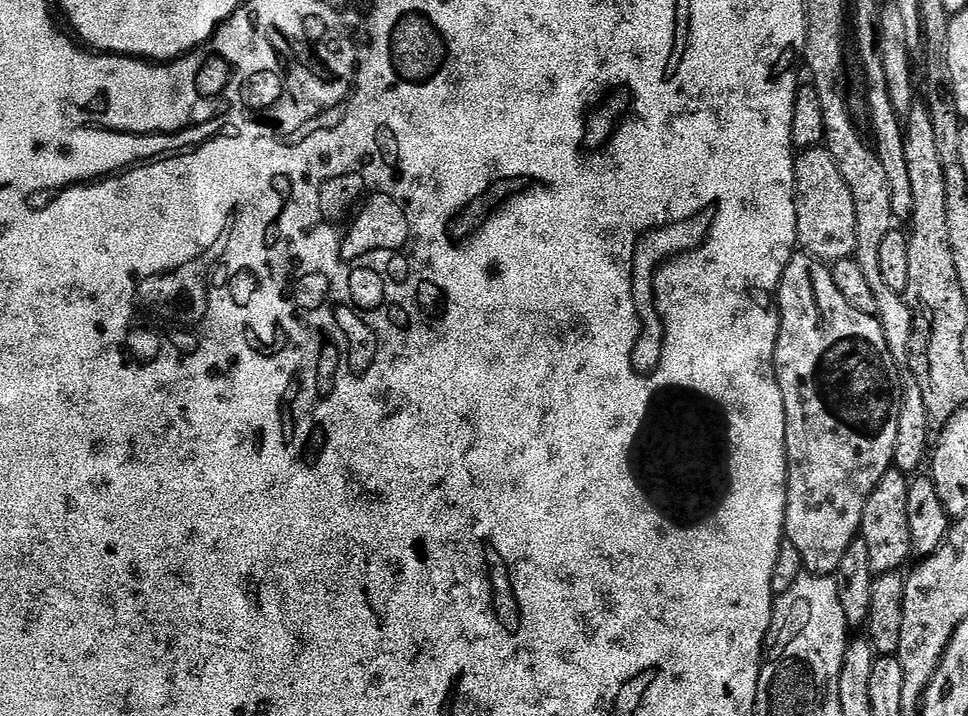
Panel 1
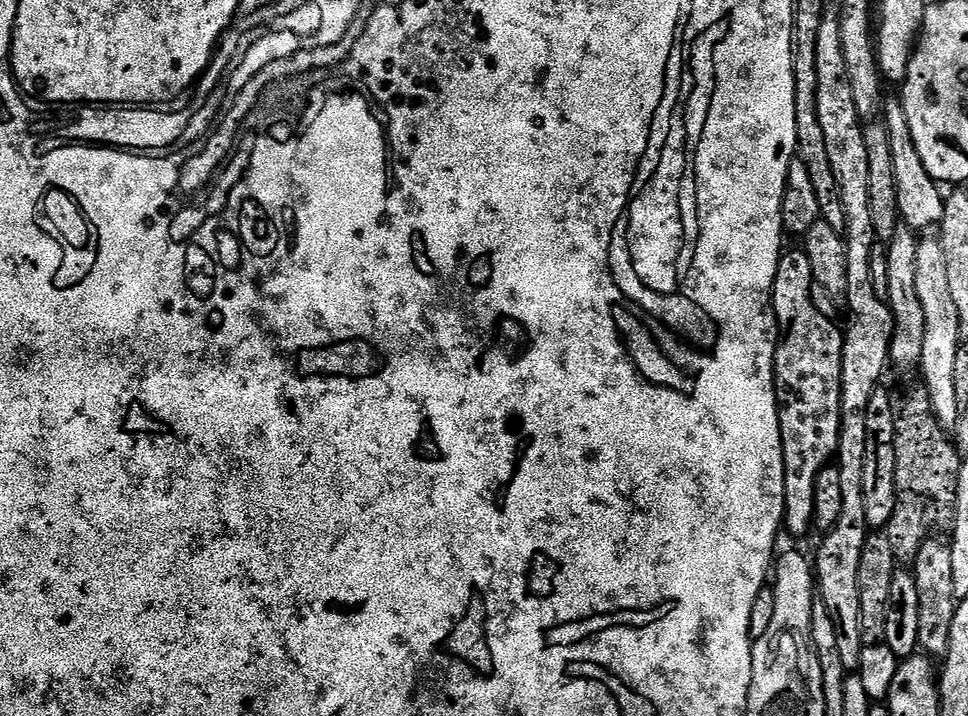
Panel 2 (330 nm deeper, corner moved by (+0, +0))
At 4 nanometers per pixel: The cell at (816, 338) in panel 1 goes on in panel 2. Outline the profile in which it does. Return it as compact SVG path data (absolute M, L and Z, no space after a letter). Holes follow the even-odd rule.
M802 250L785 251L778 262L772 287L772 312L778 325L776 346L776 405L780 408L780 433L784 459L784 523L792 536L812 532L815 480L819 472L837 459L840 450L840 399L842 398L842 354L844 332L837 321L818 314L812 301L810 258Z

